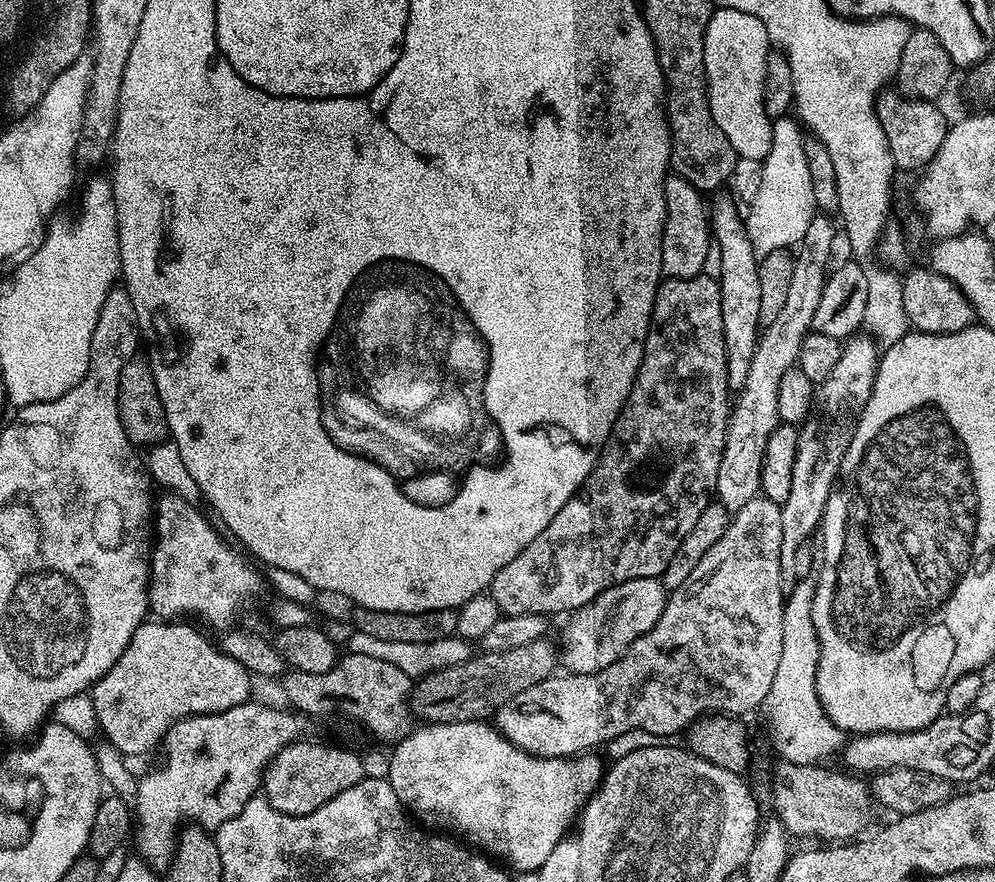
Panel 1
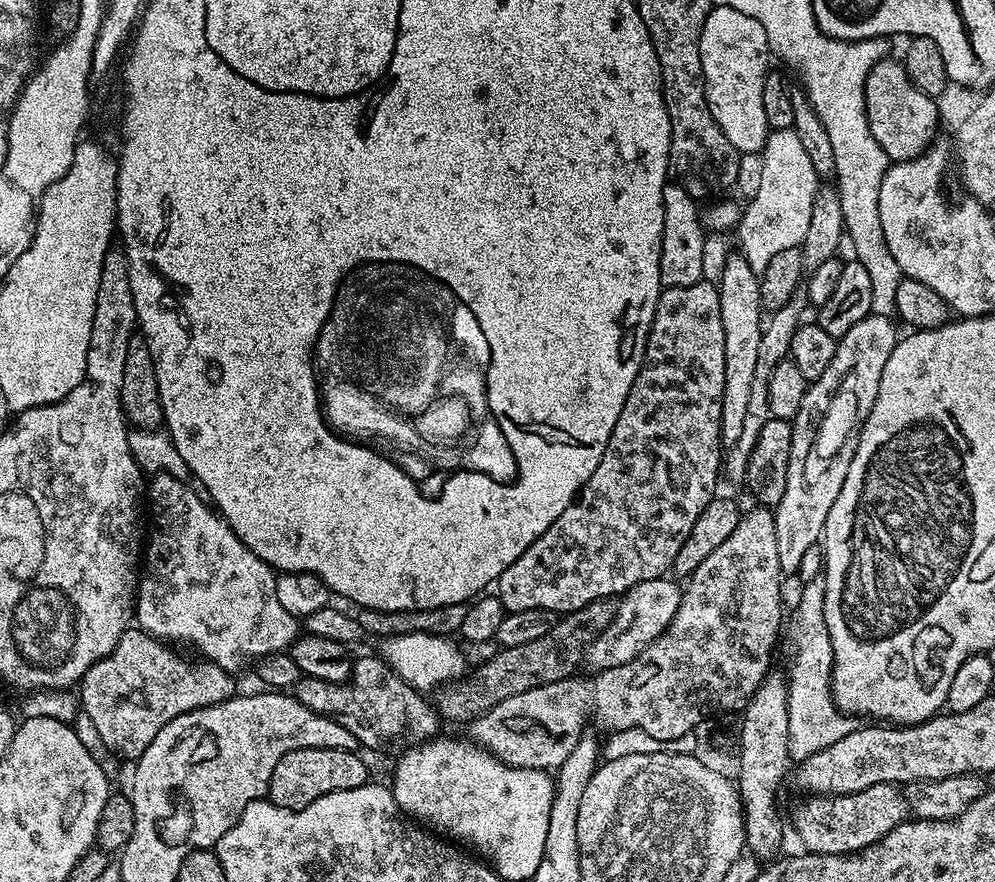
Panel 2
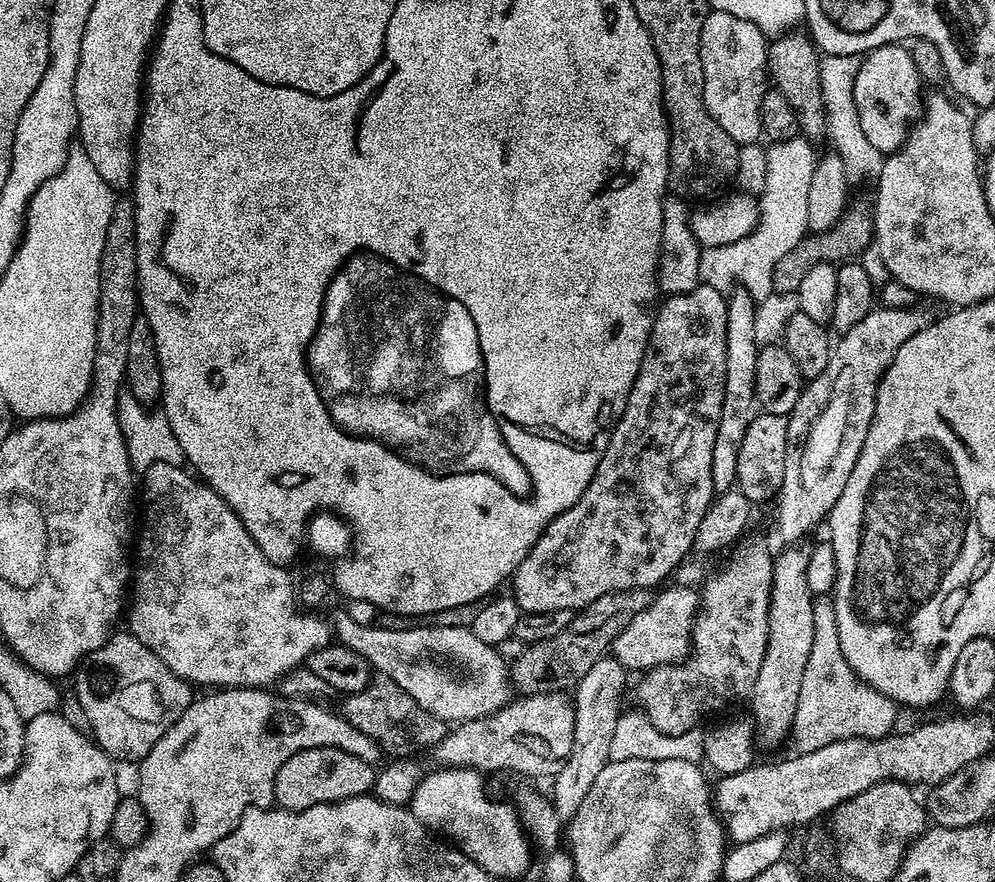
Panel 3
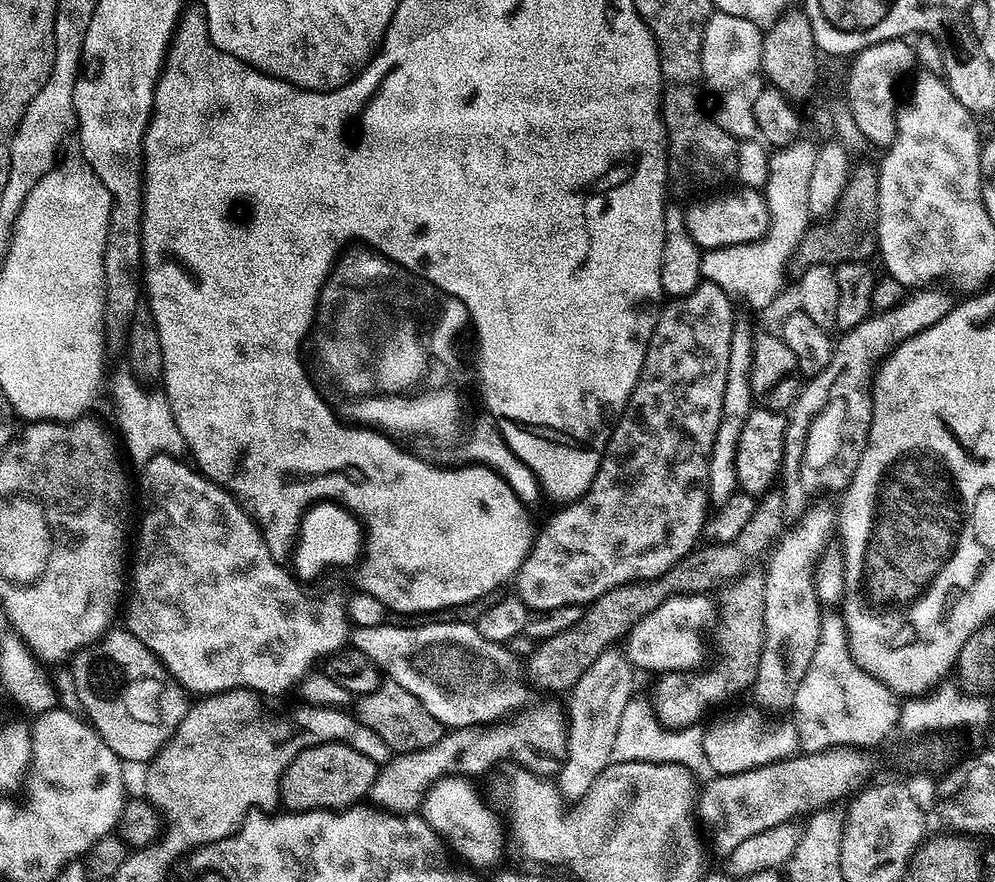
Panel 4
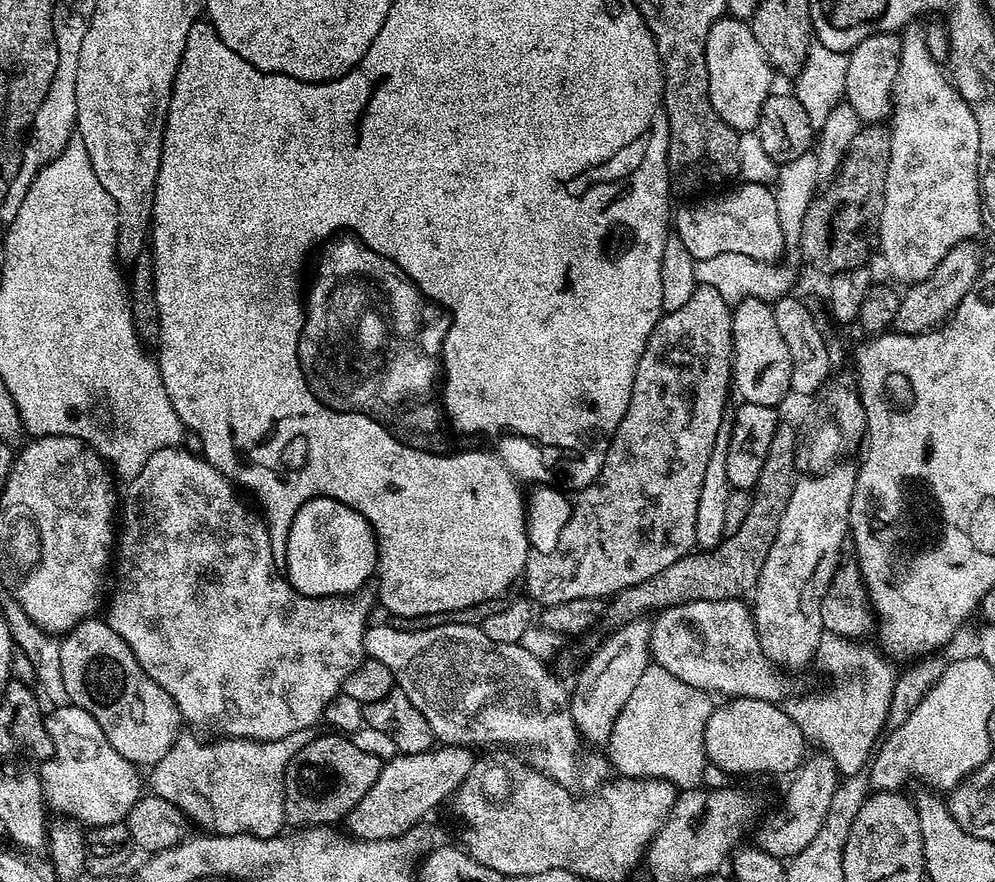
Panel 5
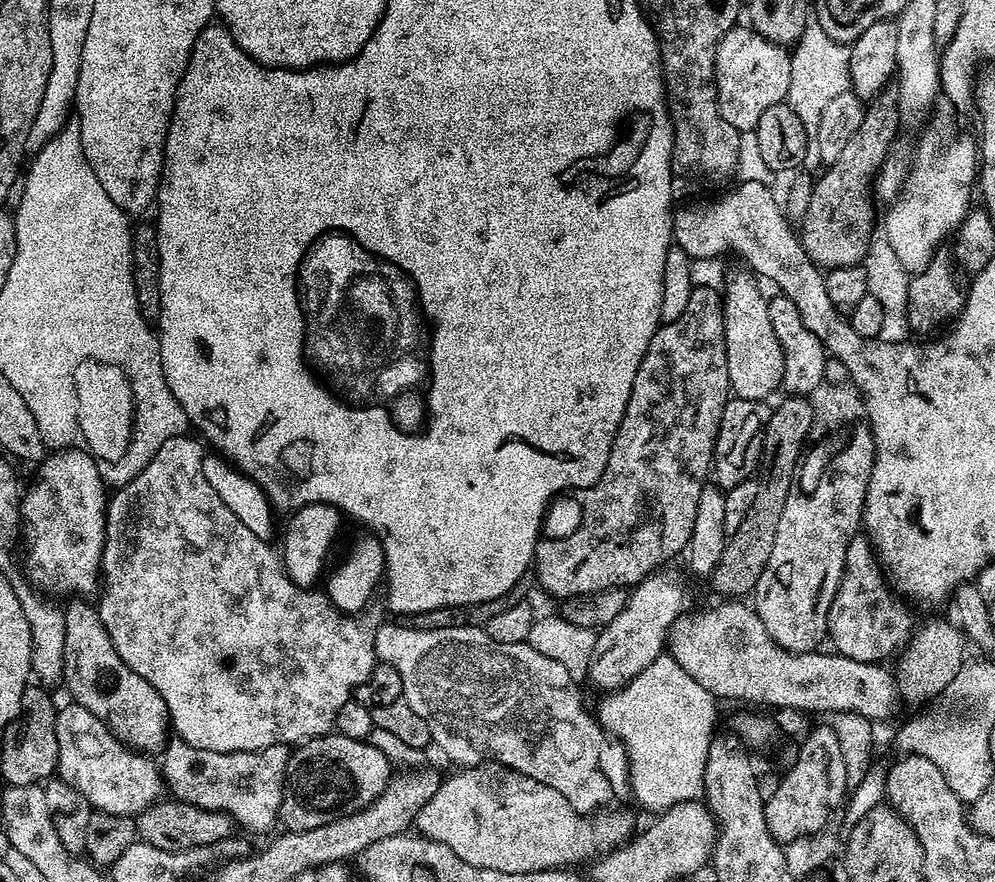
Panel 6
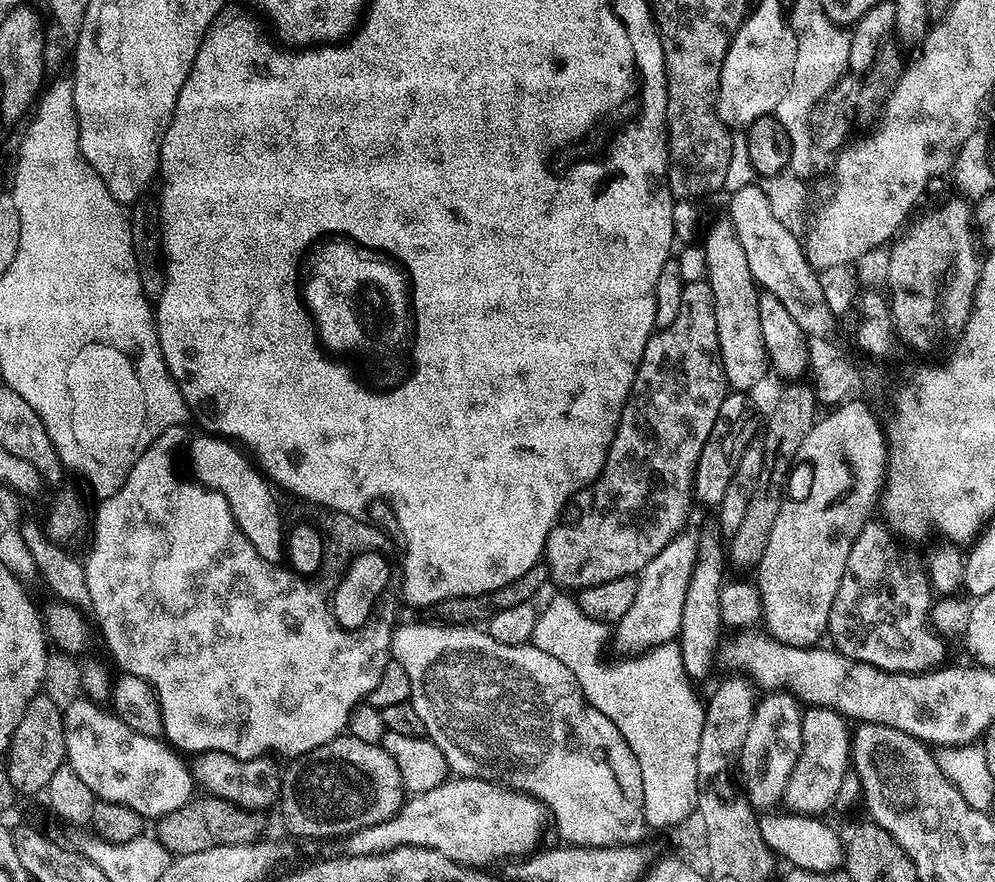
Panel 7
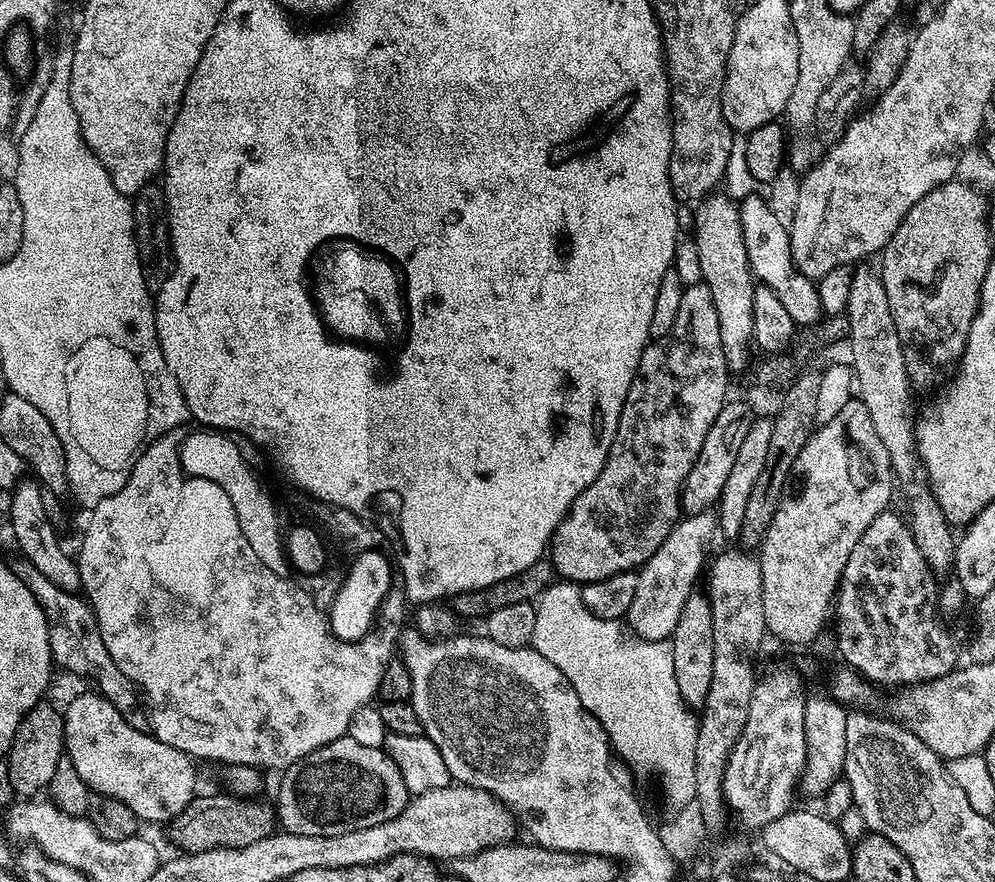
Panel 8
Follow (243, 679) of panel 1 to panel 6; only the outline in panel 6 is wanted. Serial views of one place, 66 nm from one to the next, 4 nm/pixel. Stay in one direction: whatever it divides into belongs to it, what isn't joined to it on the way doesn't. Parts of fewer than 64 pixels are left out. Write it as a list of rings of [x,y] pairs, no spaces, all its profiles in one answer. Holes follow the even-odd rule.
[[[82,598],[70,600],[70,604],[65,605],[65,638],[64,638],[64,658],[62,680],[71,694],[69,696],[75,703],[82,705],[84,709],[90,710],[95,717],[107,725],[116,739],[122,741],[127,746],[135,748],[146,754],[155,753],[154,750],[161,751],[167,743],[170,734],[170,721],[165,700],[144,678],[130,670],[121,660],[121,656],[114,650],[110,636],[106,628],[102,626],[99,609],[92,603],[88,604]]]

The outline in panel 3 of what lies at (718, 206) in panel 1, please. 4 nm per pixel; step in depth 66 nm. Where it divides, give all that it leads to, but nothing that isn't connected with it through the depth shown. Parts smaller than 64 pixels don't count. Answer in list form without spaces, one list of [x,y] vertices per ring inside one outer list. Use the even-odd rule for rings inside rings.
[[[735,287],[727,297],[726,334],[726,382],[722,394],[722,414],[718,418],[718,434],[714,434],[714,458],[712,459],[712,486],[717,493],[729,491],[736,483],[738,470],[738,446],[750,422],[758,414],[754,374],[758,366],[758,354],[762,345],[755,335],[755,310],[757,301],[746,289]]]

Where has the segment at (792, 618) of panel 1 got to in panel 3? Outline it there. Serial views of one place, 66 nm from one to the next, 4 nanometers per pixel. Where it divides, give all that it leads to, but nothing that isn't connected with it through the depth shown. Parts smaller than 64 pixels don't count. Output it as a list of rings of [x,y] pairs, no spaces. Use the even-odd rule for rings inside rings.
[[[817,595],[812,605],[814,646],[810,646],[810,658],[802,674],[802,690],[798,690],[798,710],[794,710],[791,739],[796,739],[800,752],[809,752],[830,746],[830,742],[848,740],[851,736],[877,740],[879,736],[889,735],[897,727],[896,701],[864,683],[846,662],[842,642],[838,642],[838,626],[831,599],[827,595]]]

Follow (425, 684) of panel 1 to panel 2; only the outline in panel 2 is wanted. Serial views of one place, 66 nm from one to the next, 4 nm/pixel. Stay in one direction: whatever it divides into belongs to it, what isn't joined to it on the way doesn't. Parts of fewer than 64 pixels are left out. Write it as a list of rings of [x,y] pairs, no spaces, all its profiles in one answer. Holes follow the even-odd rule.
[[[611,599],[595,600],[585,608],[579,608],[577,612],[569,612],[563,618],[557,619],[554,630],[550,630],[550,634],[542,634],[542,638],[537,638],[535,642],[526,646],[501,648],[498,655],[485,664],[469,671],[463,678],[443,685],[435,693],[435,711],[445,721],[471,722],[494,706],[506,702],[506,698],[514,698],[514,694],[522,694],[550,682],[573,679],[579,673],[576,671],[579,670],[580,663],[585,663],[588,647],[602,634],[602,630],[606,630],[606,626],[610,626],[613,611]]]

